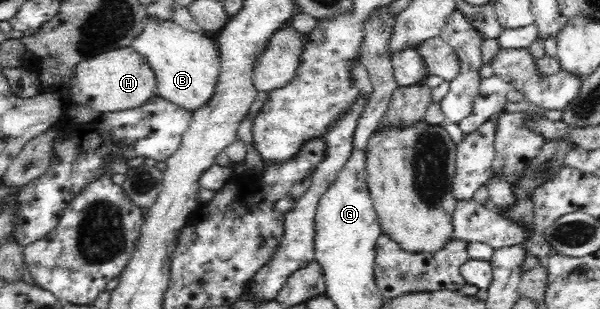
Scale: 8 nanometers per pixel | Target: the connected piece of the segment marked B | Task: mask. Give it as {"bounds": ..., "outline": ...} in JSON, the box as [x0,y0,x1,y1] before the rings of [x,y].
{"bounds":[130,17,221,112],"outline":[[[144,17],[143,22],[142,33],[132,40],[130,46],[144,56],[154,70],[158,78],[156,95],[192,112],[206,105],[214,95],[221,67],[219,50],[214,41],[205,34],[186,30],[170,19]]]}

